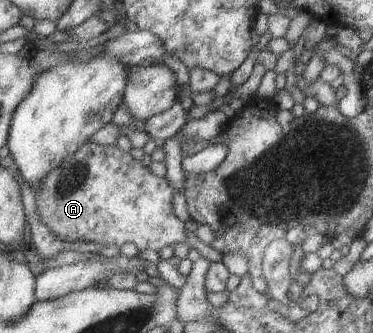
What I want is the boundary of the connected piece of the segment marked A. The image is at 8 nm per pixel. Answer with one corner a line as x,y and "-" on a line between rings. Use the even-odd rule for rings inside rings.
85,142
81,147
77,148
71,155
63,158
63,161
53,168
38,184
37,188
33,188
35,204
37,207
37,214
40,220
45,223
49,231
51,231
55,237
58,237
60,241
73,242
77,241
94,241
100,243
103,246
117,245
120,248
125,243
133,243
138,251
143,249
155,250
157,252
161,247
165,245
173,245
176,243
185,243
188,247
191,246
186,242
187,234
184,229
184,222
179,220
171,209
171,195
173,188
169,185
166,178
155,176
149,171
149,168
144,167
139,160
133,159
129,152
123,151
115,145
102,145
95,142

